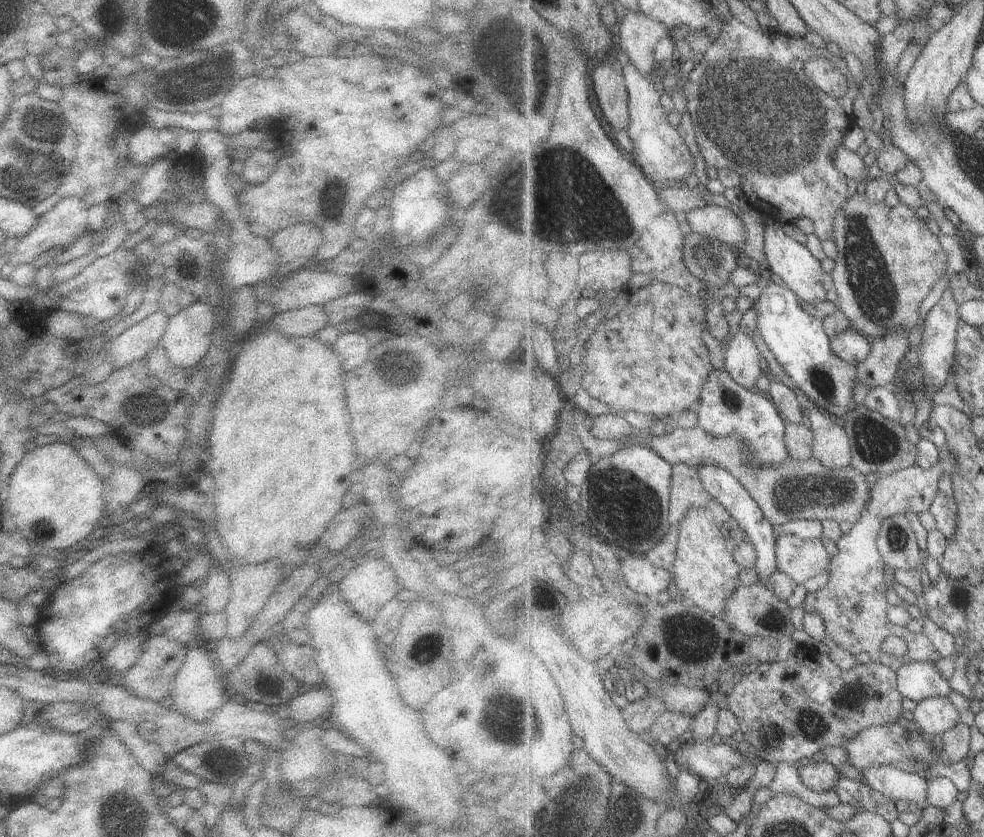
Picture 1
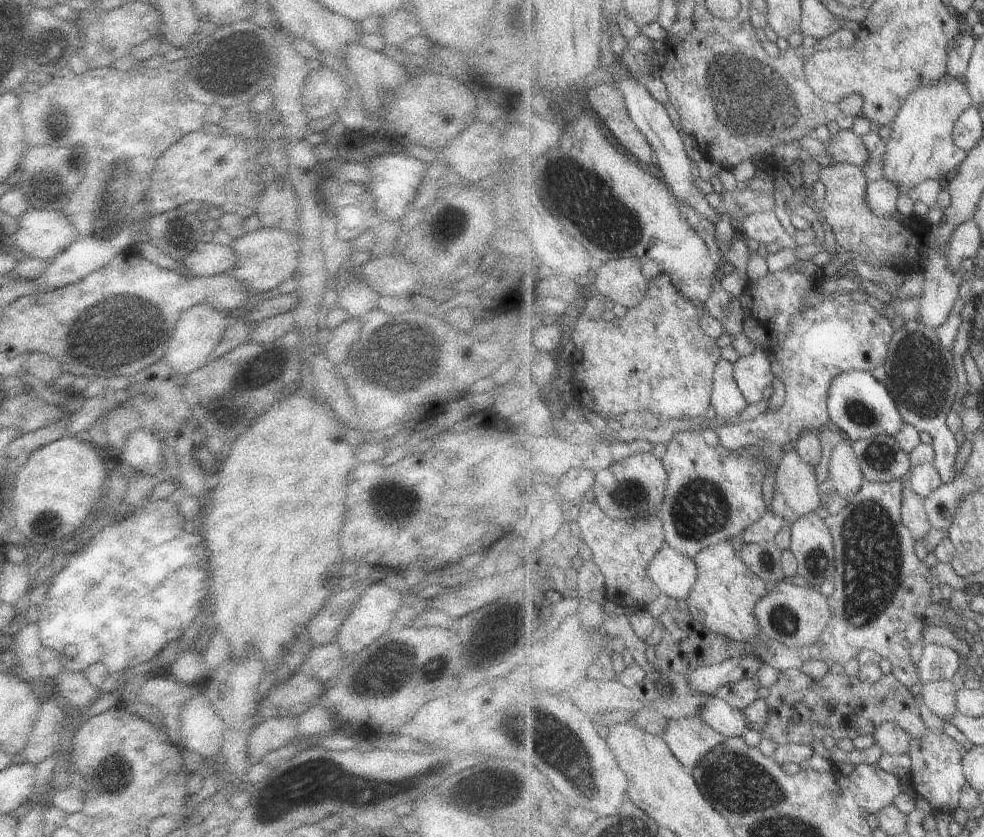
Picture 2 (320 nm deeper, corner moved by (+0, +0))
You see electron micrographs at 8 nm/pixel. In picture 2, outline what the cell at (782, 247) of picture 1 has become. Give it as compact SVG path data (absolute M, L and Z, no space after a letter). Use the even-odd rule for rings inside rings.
M777 212L753 213L742 221L741 235L746 239L753 238L759 244L779 244L781 248L795 249L798 244L783 226Z

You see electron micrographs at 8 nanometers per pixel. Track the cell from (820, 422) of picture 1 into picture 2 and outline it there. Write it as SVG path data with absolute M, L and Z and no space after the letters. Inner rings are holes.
M849 442L839 443L833 448L828 463L829 476L838 496L849 502L866 481L853 445Z

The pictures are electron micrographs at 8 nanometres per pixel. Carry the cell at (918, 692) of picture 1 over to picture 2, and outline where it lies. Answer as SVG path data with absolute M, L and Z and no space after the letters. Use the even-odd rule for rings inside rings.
M926 643L917 663L920 682L951 679L961 668L961 653L950 646Z

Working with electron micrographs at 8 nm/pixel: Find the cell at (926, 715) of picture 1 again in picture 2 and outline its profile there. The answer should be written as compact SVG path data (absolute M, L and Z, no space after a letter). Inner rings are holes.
M952 679L926 682L921 689L921 703L925 704L933 714L946 720L956 710L958 689Z

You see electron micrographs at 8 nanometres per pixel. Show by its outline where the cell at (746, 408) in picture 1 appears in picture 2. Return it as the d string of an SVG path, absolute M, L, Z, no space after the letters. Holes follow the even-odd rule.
M721 359L714 372L712 406L716 416L731 422L749 406L734 377L734 363Z

